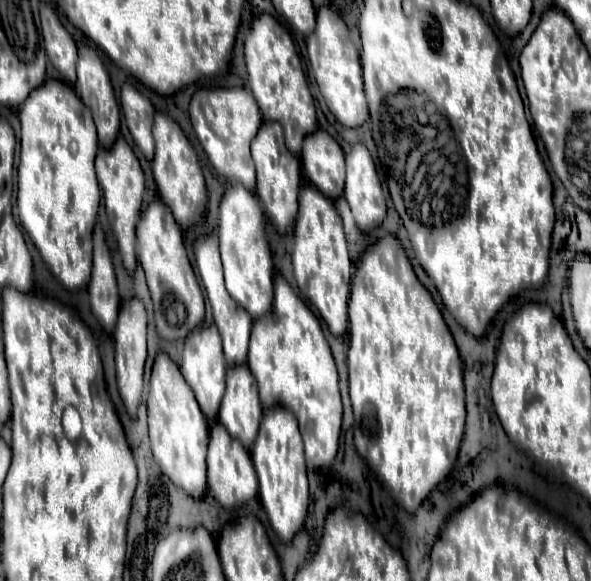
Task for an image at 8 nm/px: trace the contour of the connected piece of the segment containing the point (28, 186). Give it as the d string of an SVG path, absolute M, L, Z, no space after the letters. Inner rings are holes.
M49 78L41 84L41 88L35 88L25 104L19 110L19 118L21 118L21 154L19 154L19 168L17 168L17 176L19 176L19 188L17 188L17 208L19 208L19 220L23 230L31 236L33 244L37 246L37 250L41 252L47 268L53 272L55 278L59 278L67 288L85 288L89 282L89 274L91 274L91 234L93 234L93 226L97 220L97 212L99 212L99 200L101 200L101 188L97 184L97 176L95 176L95 154L97 154L97 132L95 132L95 124L91 118L89 108L83 106L83 102L79 100L79 96L75 94L75 90L71 86L67 86L61 80Z

